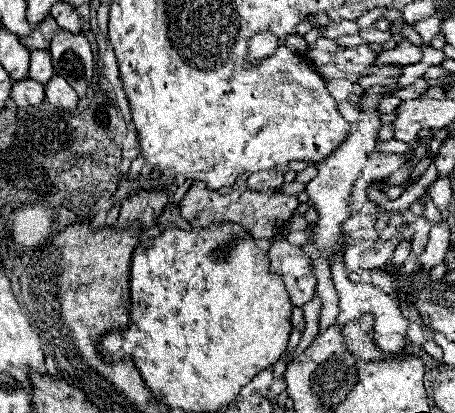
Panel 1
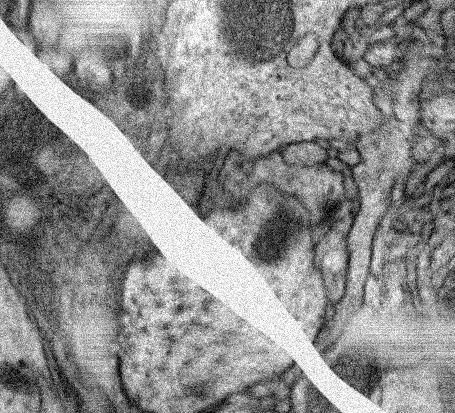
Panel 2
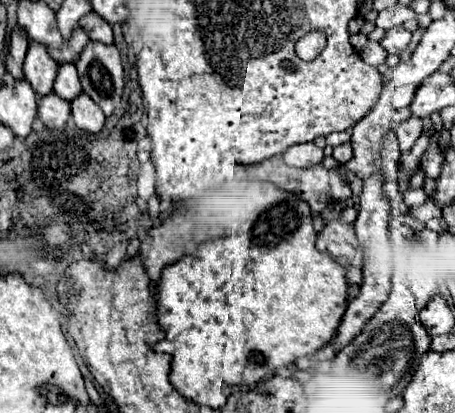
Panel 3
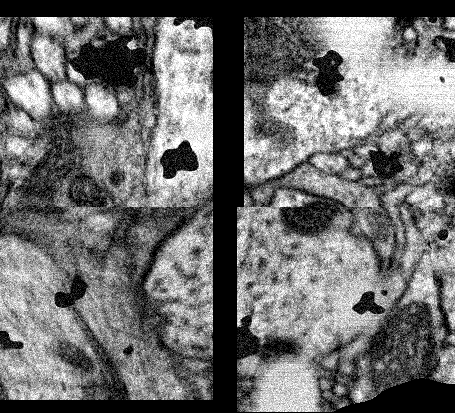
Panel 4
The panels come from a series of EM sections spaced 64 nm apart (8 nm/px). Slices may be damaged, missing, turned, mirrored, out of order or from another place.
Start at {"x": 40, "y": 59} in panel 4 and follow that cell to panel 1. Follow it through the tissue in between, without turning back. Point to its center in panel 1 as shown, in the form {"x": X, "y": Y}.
{"x": 14, "y": 58}

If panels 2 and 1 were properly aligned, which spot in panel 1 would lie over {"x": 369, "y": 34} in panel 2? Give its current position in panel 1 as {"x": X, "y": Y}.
{"x": 337, "y": 38}

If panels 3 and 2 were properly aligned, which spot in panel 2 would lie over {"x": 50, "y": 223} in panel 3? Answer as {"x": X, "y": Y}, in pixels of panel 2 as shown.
{"x": 13, "y": 201}

